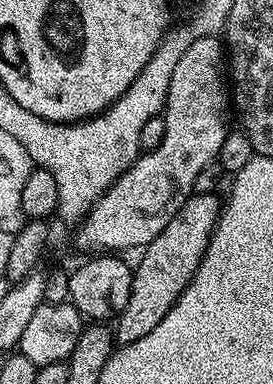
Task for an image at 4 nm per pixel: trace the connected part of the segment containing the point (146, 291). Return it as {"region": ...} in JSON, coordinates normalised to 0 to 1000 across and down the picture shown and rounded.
{"region":[[[711,503],[670,529],[670,539],[656,539],[656,549],[641,549],[641,570],[626,570],[626,581],[612,581],[612,591],[597,591],[597,602],[568,612],[553,635],[513,651],[516,672],[495,680],[480,727],[480,768],[465,779],[465,799],[451,799],[451,810],[421,828],[421,888],[432,901],[476,898],[495,893],[495,883],[524,883],[524,872],[546,870],[597,833],[597,820],[626,810],[626,799],[648,786],[656,768],[670,768],[714,706],[736,693],[736,677],[751,669],[813,542],[817,523],[795,503]]]}

